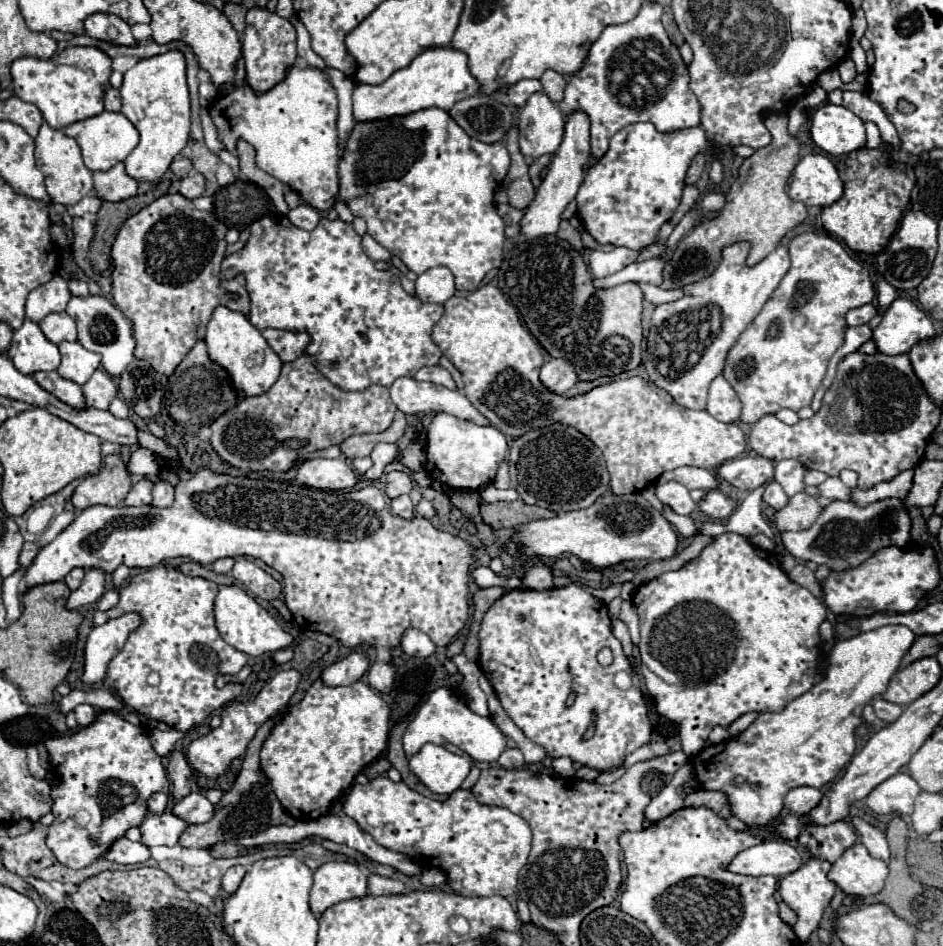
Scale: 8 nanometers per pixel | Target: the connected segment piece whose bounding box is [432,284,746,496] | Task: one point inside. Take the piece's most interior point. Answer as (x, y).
(642, 432)

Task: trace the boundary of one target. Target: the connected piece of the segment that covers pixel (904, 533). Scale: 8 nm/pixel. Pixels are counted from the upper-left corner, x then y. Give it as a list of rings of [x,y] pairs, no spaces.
[[[884,498],[868,506],[836,500],[822,510],[818,520],[808,530],[786,532],[782,534],[782,542],[794,558],[826,564],[832,572],[842,572],[858,568],[882,548],[910,548],[910,526],[912,520],[908,516],[908,508],[898,498]]]

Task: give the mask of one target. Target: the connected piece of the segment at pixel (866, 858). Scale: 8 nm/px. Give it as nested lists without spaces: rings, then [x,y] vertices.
[[[856,842],[830,868],[828,878],[848,896],[866,898],[878,894],[888,876],[886,862],[872,858],[868,850]]]

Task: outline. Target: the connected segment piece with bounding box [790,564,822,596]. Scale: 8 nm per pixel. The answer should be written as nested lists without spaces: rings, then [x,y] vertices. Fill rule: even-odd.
[[[796,564],[794,570],[790,570],[790,578],[800,586],[804,586],[806,590],[810,590],[814,596],[822,596],[822,586],[818,584],[818,580],[814,578],[814,572],[808,566]]]

